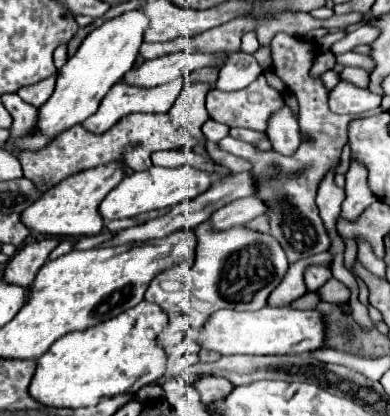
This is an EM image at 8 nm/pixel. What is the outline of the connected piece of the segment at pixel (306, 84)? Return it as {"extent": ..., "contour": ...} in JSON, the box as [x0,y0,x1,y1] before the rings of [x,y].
{"extent":[218,32,354,262],"contour":[[[278,32],[272,42],[272,60],[274,60],[274,74],[286,84],[288,92],[298,98],[298,120],[300,132],[306,136],[298,146],[296,154],[282,156],[276,150],[258,150],[248,142],[240,142],[232,136],[226,136],[218,142],[218,148],[236,154],[252,164],[252,178],[254,178],[254,196],[266,204],[266,216],[270,220],[270,234],[280,242],[290,262],[314,256],[330,248],[330,238],[324,230],[322,218],[318,214],[318,206],[314,202],[318,184],[340,162],[342,148],[346,146],[346,128],[354,116],[340,116],[330,112],[328,108],[328,94],[330,90],[324,86],[322,78],[312,78],[310,68],[316,58],[316,42],[306,38],[296,38],[286,32]]]}

